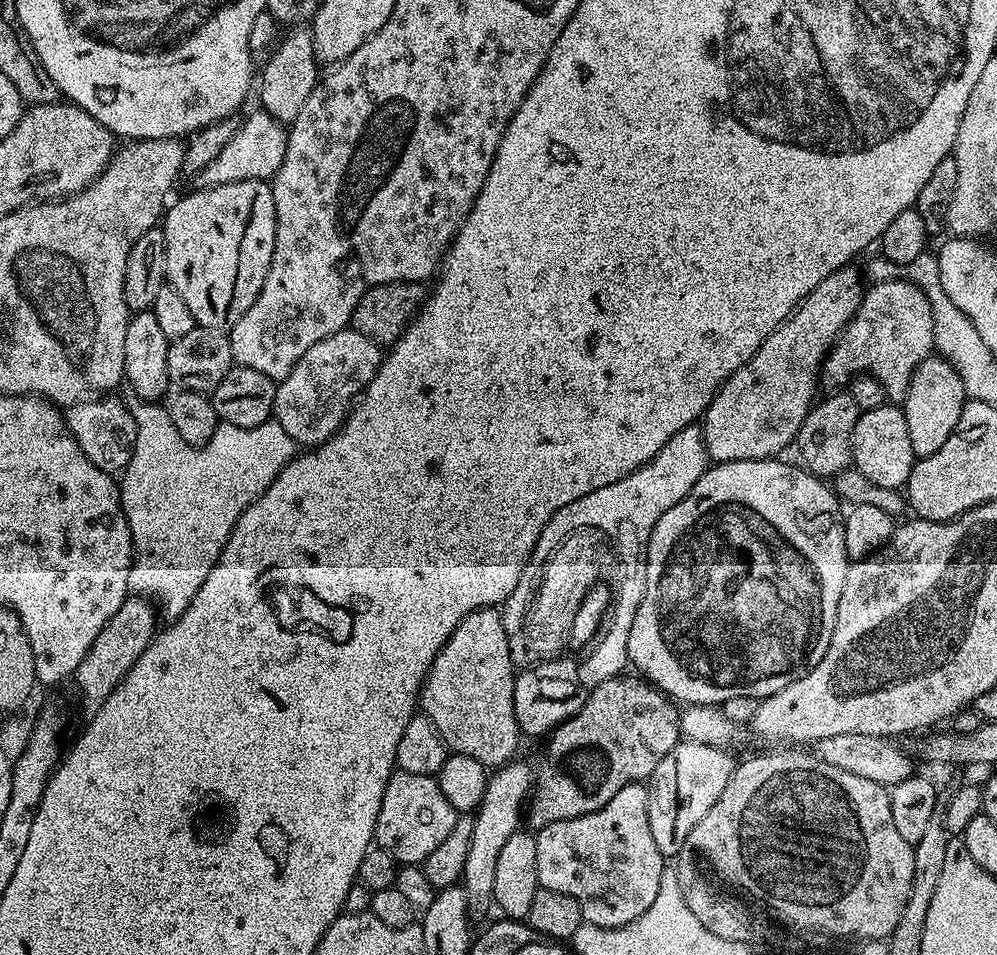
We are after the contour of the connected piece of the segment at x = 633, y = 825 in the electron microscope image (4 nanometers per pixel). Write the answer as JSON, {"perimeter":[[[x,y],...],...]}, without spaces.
{"perimeter":[[[643,783],[631,784],[602,810],[582,814],[562,822],[539,829],[535,833],[538,846],[538,882],[546,890],[558,890],[558,894],[570,894],[582,910],[587,923],[599,928],[621,928],[634,918],[646,914],[658,898],[658,888],[662,886],[662,874],[666,867],[666,857],[654,843],[654,833],[650,831],[650,814],[648,813],[648,790]]]}

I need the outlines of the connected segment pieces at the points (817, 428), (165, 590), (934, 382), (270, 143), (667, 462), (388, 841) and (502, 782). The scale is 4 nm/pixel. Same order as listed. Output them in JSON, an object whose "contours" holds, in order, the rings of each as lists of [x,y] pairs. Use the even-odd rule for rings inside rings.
{"contours":[[[[836,390],[828,395],[832,396],[826,397],[821,404],[820,401],[813,403],[809,408],[794,441],[794,448],[800,451],[799,463],[813,476],[821,478],[834,478],[852,464],[854,426],[862,411],[846,390]]],[[[132,398],[132,400],[129,399],[127,401],[127,406],[132,412],[132,417],[136,423],[136,441],[134,442],[134,450],[132,451],[130,462],[124,468],[118,483],[120,486],[122,510],[124,511],[126,522],[130,526],[130,538],[132,539],[132,565],[128,571],[128,591],[144,597],[145,600],[151,600],[161,617],[168,616],[167,619],[169,621],[174,621],[184,613],[186,606],[190,606],[194,594],[198,594],[202,582],[206,582],[206,576],[210,574],[210,570],[214,570],[214,566],[218,562],[218,558],[222,554],[222,550],[226,546],[226,542],[230,538],[230,534],[234,530],[240,515],[268,489],[270,482],[274,482],[276,475],[292,461],[293,456],[297,455],[298,445],[295,440],[290,438],[290,434],[286,434],[286,430],[282,430],[282,426],[277,424],[275,419],[269,418],[265,424],[259,424],[253,428],[230,426],[223,422],[217,423],[210,442],[206,442],[200,448],[195,448],[193,444],[185,442],[182,434],[178,434],[178,430],[174,430],[174,422],[168,420],[168,409],[163,403]]],[[[933,354],[920,363],[918,370],[914,370],[908,393],[902,402],[906,426],[910,430],[910,446],[914,446],[917,458],[942,450],[946,438],[954,434],[958,418],[962,418],[965,403],[962,378],[958,374],[956,365],[939,354]]],[[[255,110],[243,121],[239,121],[234,138],[222,146],[222,154],[210,162],[198,174],[203,187],[213,188],[230,182],[246,182],[247,180],[271,181],[276,171],[282,166],[282,158],[286,158],[288,145],[288,128],[275,120],[269,112]]],[[[699,427],[683,428],[678,434],[674,434],[674,438],[670,438],[670,442],[666,442],[666,446],[662,446],[662,450],[648,464],[643,464],[638,470],[634,470],[630,474],[626,474],[626,478],[618,478],[618,482],[610,482],[610,486],[602,486],[602,490],[594,490],[590,494],[586,494],[586,498],[574,498],[574,502],[570,502],[570,506],[562,506],[562,510],[558,510],[558,514],[554,514],[554,518],[550,518],[550,522],[546,522],[546,526],[542,530],[542,534],[538,538],[538,542],[534,546],[534,554],[530,558],[530,562],[524,571],[524,577],[518,582],[518,586],[514,586],[512,596],[509,600],[504,601],[502,605],[502,615],[504,617],[504,629],[508,635],[510,642],[510,654],[513,661],[519,662],[522,658],[523,643],[518,622],[518,615],[521,613],[520,606],[523,603],[524,597],[528,599],[528,666],[531,666],[541,660],[554,660],[565,655],[564,646],[566,640],[570,636],[570,630],[576,628],[576,618],[578,618],[578,600],[580,596],[590,596],[596,588],[614,588],[614,590],[606,590],[606,606],[610,606],[612,610],[617,610],[615,624],[612,624],[612,631],[608,633],[608,622],[602,622],[602,630],[592,630],[592,642],[599,646],[595,655],[590,657],[590,638],[586,638],[584,642],[578,644],[578,654],[582,653],[583,659],[579,661],[580,677],[585,688],[591,690],[597,684],[606,682],[610,678],[621,675],[629,667],[628,659],[628,643],[630,642],[630,626],[634,626],[634,614],[638,614],[638,606],[642,602],[642,594],[646,590],[646,558],[648,557],[648,543],[650,542],[650,534],[654,530],[654,526],[658,522],[658,518],[662,518],[662,514],[666,514],[666,510],[670,510],[670,506],[674,506],[678,502],[682,502],[692,492],[693,486],[698,482],[698,478],[710,466],[708,451],[704,445],[704,434]],[[620,556],[624,556],[624,584],[622,590],[618,590],[618,580],[610,580],[610,576],[618,576],[618,560]]],[[[396,770],[382,794],[374,844],[386,850],[401,865],[423,865],[425,858],[434,854],[434,849],[446,839],[446,834],[454,830],[457,819],[458,814],[450,802],[446,802],[446,794],[442,794],[437,777]]],[[[509,762],[493,771],[488,777],[486,794],[474,813],[470,850],[466,854],[466,866],[462,887],[468,899],[469,913],[484,912],[493,903],[494,873],[498,866],[498,854],[506,846],[506,838],[513,836],[522,824],[522,813],[534,787],[534,772],[524,764]]]]}

